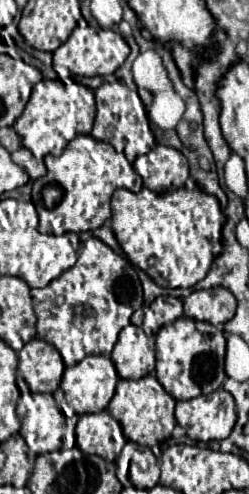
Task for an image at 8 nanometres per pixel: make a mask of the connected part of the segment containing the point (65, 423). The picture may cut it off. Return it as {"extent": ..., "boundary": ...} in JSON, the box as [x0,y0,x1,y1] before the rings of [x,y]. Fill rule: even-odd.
{"extent":[19,384,79,454],"boundary":[[[61,384],[54,393],[23,393],[19,400],[19,414],[24,410],[21,418],[19,434],[27,442],[27,446],[35,454],[47,454],[60,449],[71,449],[76,445],[75,427],[79,419],[78,414],[65,400],[65,392]]]}

